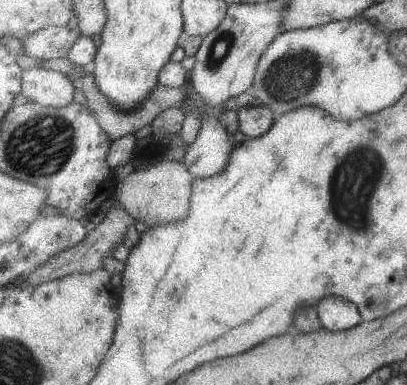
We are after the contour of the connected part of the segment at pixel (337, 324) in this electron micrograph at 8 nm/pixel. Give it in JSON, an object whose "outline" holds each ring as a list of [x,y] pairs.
{"outline":[[[342,296],[324,297],[318,303],[320,319],[326,329],[335,332],[345,332],[363,322],[359,307]]]}

